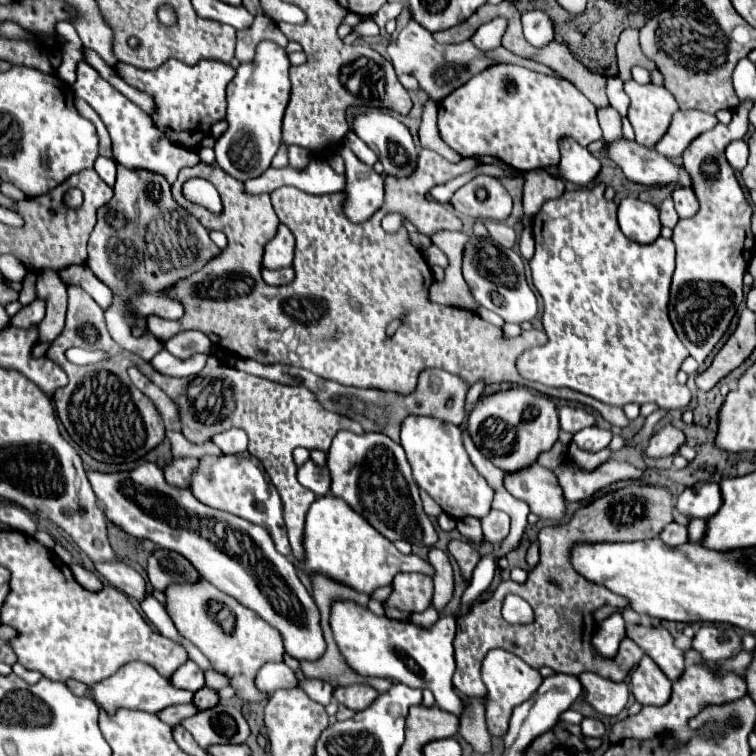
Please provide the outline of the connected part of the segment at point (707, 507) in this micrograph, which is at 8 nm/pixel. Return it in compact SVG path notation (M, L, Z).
M699 481L693 487L687 487L679 499L677 509L691 517L713 517L723 505L719 483Z

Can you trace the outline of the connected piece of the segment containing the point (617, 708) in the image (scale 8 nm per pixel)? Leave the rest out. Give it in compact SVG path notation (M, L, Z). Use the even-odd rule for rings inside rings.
M581 673L579 681L585 689L585 701L603 715L619 715L629 699L629 685L615 683L597 673Z

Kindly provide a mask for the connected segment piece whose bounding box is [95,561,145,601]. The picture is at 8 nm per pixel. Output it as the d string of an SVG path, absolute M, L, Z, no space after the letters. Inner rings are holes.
M103 561L95 563L95 569L105 581L109 581L109 585L119 589L127 597L135 597L137 601L145 597L145 579L133 567L121 561Z

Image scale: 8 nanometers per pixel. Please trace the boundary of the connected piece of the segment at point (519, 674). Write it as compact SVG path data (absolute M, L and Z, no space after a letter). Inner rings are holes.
M495 649L495 651L487 653L487 657L483 659L481 675L483 675L483 683L487 687L487 697L485 697L487 731L493 737L505 737L513 709L517 705L521 705L523 701L527 701L539 689L543 677L539 675L537 669L529 667L523 659L515 657L513 653L507 653L505 649Z

